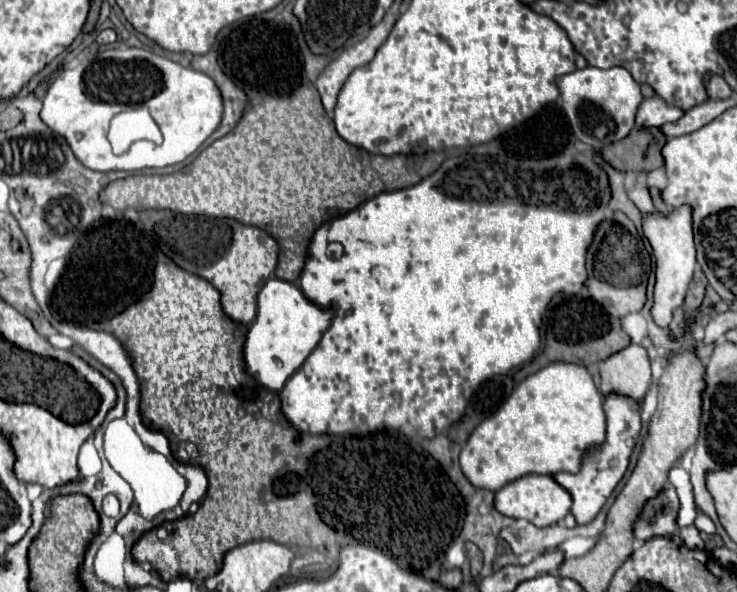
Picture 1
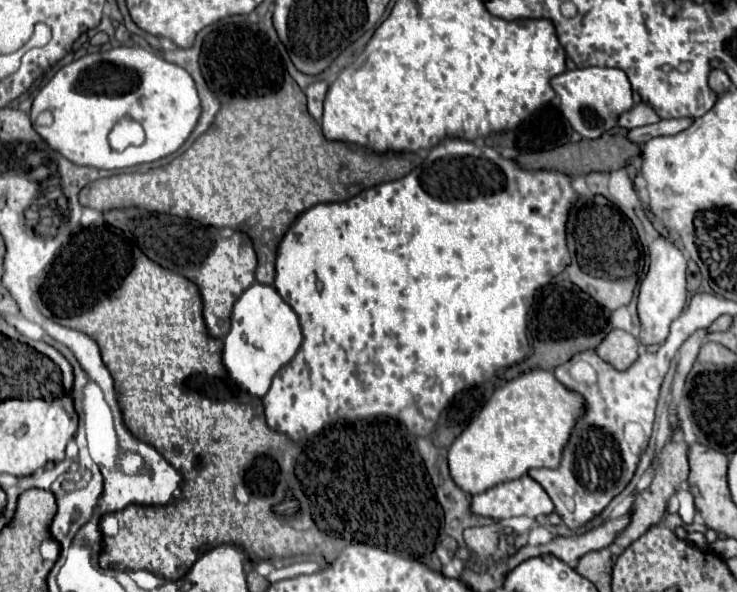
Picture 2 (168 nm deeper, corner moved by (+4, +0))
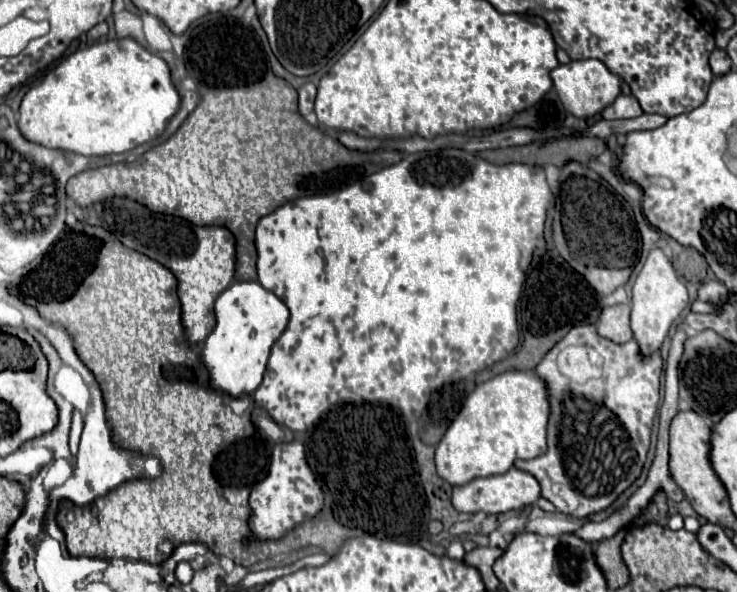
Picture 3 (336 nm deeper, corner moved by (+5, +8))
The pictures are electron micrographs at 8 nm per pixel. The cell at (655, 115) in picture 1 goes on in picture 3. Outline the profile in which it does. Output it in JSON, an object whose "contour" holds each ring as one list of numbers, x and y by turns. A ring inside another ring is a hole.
{"contour":[[619,95,601,115,603,119,631,119,643,115,643,109,633,95]]}

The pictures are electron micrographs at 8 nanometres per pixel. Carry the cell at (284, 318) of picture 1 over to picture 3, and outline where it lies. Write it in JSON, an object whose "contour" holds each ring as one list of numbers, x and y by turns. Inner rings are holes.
{"contour":[[235,281,217,297,215,315,217,325,201,349,201,359,211,373,211,385,231,397,253,393,263,381,273,343,287,329,289,309,259,281]]}

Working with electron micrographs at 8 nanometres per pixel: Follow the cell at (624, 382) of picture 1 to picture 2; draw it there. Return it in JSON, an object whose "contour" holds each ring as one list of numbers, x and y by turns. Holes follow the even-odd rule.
{"contour":[[612,329,596,347,596,353,616,369,626,369,638,357,638,339,628,331]]}

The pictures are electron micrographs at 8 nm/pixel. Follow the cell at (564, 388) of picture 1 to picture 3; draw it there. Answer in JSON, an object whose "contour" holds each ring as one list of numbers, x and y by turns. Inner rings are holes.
{"contour":[[507,371,507,373,501,373,501,375,497,375,497,377,493,377,493,379,485,381,485,383,479,383,479,385,475,387,475,391,467,395,467,399,465,399,461,411,457,413,457,417,455,417,453,423,449,425,447,433,443,435,441,443,437,445,437,451,435,451,437,473,439,473,445,481,449,481,451,485,465,485,465,483,469,483,469,481,473,481,473,479,477,479,477,477,491,477,491,475,499,475,499,473,509,471,517,459,535,459,535,457,543,455,543,453,547,451,547,419,549,419,549,415,551,415,549,389,547,389,547,383,545,383,535,371]]}

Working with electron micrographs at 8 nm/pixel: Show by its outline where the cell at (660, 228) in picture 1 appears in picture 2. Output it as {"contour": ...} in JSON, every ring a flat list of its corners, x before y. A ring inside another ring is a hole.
{"contour":[[656,239,650,243,650,269,640,283,638,291,638,319,640,319,640,343,660,345,668,337,670,323,682,313,686,305,686,257,680,247,666,239]]}

